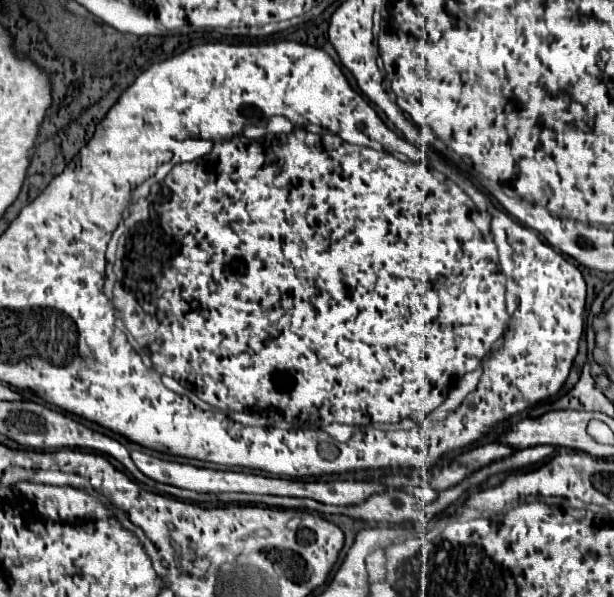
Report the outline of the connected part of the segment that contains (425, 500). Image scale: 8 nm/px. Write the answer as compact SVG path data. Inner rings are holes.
M424 486L424 488L402 488L402 490L410 490L422 504L430 504L436 498L436 490Z

